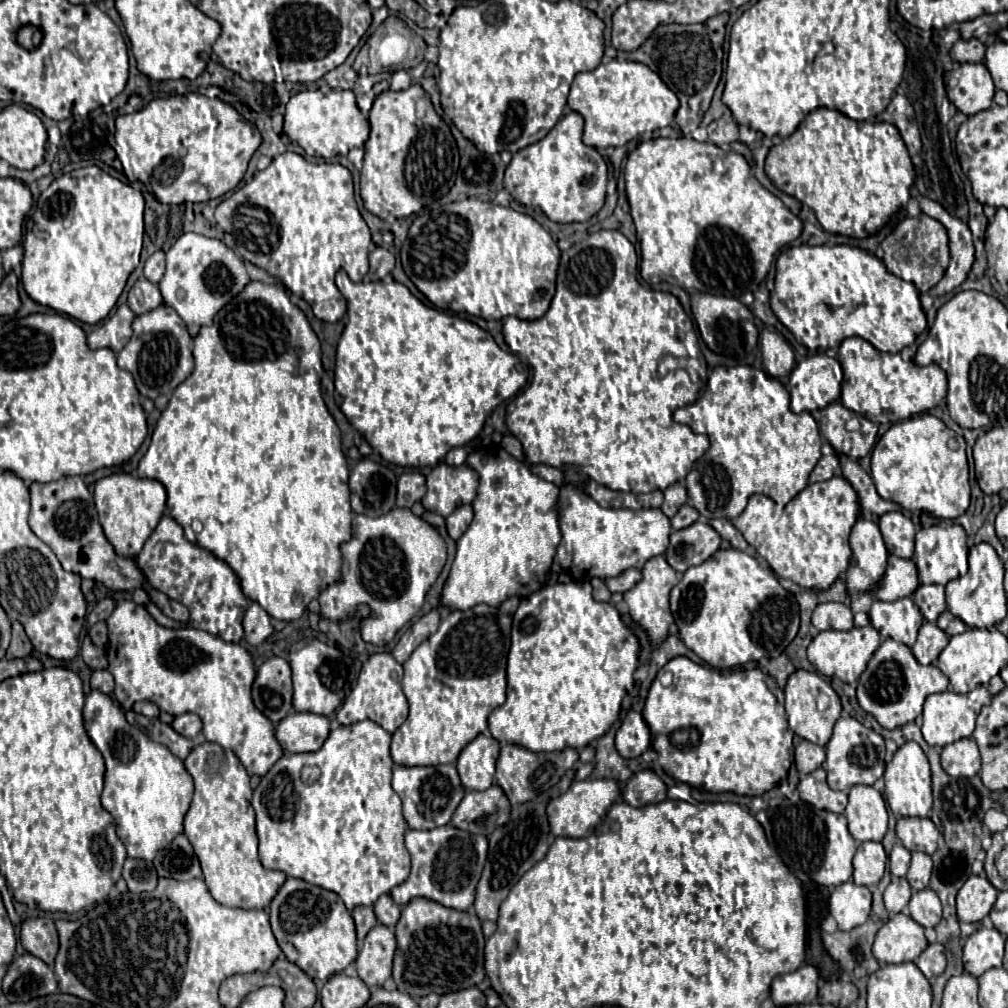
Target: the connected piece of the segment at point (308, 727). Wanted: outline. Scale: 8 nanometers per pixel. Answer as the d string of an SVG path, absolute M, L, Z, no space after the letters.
M293 712L277 726L277 740L285 752L313 752L329 738L331 722L327 716L309 712Z

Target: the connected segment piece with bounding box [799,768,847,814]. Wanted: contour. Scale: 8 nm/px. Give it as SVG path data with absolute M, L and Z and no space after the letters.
M817 768L815 772L803 776L799 782L799 792L801 792L801 800L821 810L841 814L847 806L847 794L835 792L827 786L827 772L823 768Z

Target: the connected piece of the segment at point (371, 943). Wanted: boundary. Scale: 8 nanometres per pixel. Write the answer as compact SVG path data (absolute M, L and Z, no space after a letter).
M377 924L363 942L363 948L355 960L357 974L367 986L383 986L385 980L391 978L391 964L395 954L395 934Z

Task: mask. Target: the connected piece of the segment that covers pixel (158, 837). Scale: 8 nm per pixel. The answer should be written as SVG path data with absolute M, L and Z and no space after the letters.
M93 690L85 700L83 718L89 738L101 750L107 764L101 804L113 816L127 856L153 860L161 846L167 846L183 832L183 818L195 790L193 778L189 778L181 758L125 720L125 712L115 698Z

